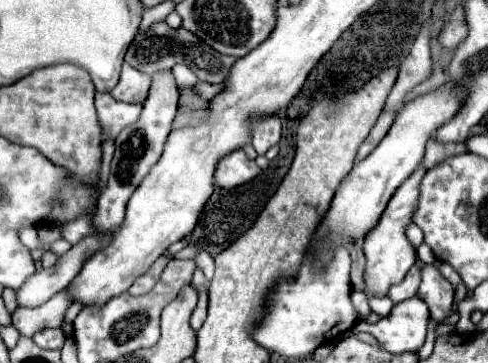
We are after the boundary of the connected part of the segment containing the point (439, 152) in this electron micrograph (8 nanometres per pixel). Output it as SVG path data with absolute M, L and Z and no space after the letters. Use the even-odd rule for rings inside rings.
M431 137L429 143L427 143L425 157L423 157L423 165L427 169L431 169L437 161L441 161L445 157L451 157L451 155L457 155L457 153L467 153L465 141L461 141L461 143L441 143L435 137Z

